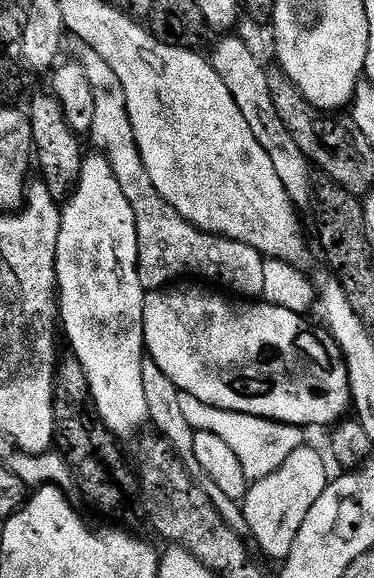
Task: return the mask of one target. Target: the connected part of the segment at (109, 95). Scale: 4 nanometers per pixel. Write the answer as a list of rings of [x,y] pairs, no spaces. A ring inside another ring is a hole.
[[[89,47],[81,51],[83,53],[82,57],[80,56],[80,64],[84,67],[84,75],[88,75],[88,83],[94,92],[92,125],[88,137],[98,144],[95,146],[110,160],[110,166],[116,175],[116,183],[119,183],[120,191],[124,191],[124,199],[128,199],[132,207],[138,240],[138,278],[143,288],[146,291],[160,289],[173,282],[170,281],[173,277],[190,279],[193,278],[190,269],[202,269],[202,273],[210,273],[210,277],[218,277],[218,273],[222,273],[222,281],[226,281],[226,285],[234,285],[234,291],[242,289],[239,298],[257,298],[254,289],[261,293],[258,285],[262,285],[263,282],[264,257],[246,243],[198,229],[192,222],[185,221],[157,193],[144,163],[141,162],[140,151],[130,129],[120,79],[116,79],[112,67],[108,67],[108,63],[104,63],[104,59],[96,55],[96,51],[92,51]],[[102,119],[106,119],[107,129],[101,129]]]

